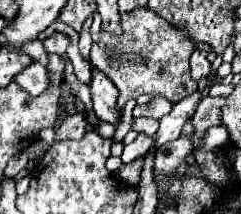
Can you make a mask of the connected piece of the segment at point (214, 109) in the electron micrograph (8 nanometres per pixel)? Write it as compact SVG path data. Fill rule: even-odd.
M202 97L198 103L198 109L194 113L194 147L196 147L196 135L200 131L206 131L212 125L220 125L220 111L224 105L224 97Z

